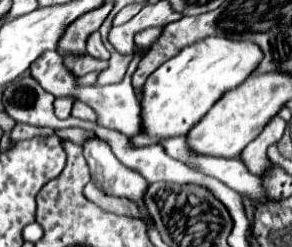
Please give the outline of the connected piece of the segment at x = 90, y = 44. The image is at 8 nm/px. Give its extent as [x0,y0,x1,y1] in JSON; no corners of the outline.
[86,32,110,60]

